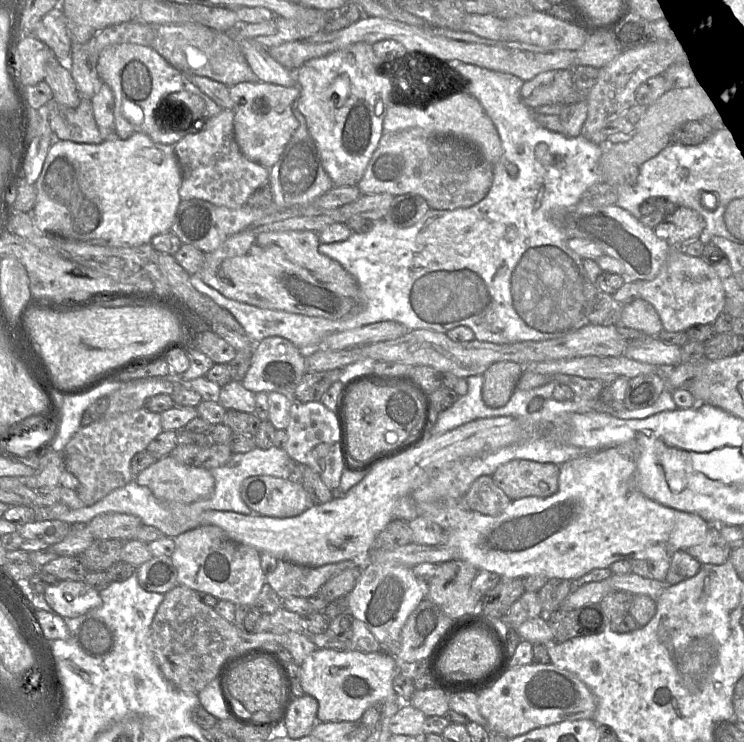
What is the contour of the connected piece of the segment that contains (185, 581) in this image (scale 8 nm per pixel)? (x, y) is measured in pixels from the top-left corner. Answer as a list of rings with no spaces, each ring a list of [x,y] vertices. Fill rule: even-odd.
[[[202,525],[188,530],[174,538],[175,550],[171,555],[173,565],[177,572],[179,585],[186,586],[198,593],[207,593],[218,600],[228,600],[235,605],[254,606],[266,576],[261,567],[260,552],[255,548],[230,539],[219,527]]]

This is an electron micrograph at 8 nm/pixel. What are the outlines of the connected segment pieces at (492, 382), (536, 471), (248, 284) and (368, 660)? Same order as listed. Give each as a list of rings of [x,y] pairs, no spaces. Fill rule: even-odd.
[[[510,361],[492,364],[483,373],[482,399],[491,408],[499,408],[509,401],[520,375],[522,365]]]
[[[517,459],[500,465],[491,477],[511,500],[530,496],[546,498],[555,494],[558,490],[559,467],[560,465],[554,463],[539,463]]]
[[[248,228],[229,236],[214,251],[205,253],[200,278],[225,297],[245,304],[338,320],[352,314],[358,308],[360,290],[350,273],[338,262],[318,251],[319,244],[318,233],[310,230],[271,232]]]
[[[317,648],[299,666],[301,687],[305,694],[317,700],[320,722],[359,721],[370,706],[396,695],[393,680],[398,672],[395,657],[381,650],[361,652]]]

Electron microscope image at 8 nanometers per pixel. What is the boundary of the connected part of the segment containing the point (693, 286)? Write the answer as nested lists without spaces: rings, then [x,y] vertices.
[[[673,248],[659,274],[650,281],[636,281],[639,298],[650,303],[659,315],[664,331],[687,331],[696,325],[713,324],[726,309],[726,295],[714,265]]]

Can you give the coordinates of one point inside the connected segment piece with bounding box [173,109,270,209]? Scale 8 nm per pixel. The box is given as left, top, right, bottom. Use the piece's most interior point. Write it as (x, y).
(213, 168)

